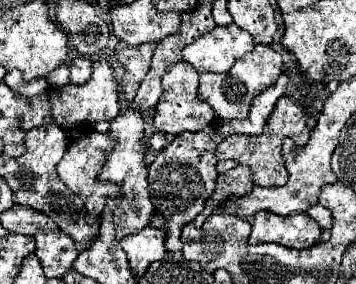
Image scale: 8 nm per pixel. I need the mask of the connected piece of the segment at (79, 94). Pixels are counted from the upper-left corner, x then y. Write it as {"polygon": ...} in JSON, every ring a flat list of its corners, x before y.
{"polygon":[[107,61,93,63,93,75,83,85,63,85,51,91,51,117,55,125,75,125,81,121,111,121,119,115,119,85,115,83,113,69]]}

